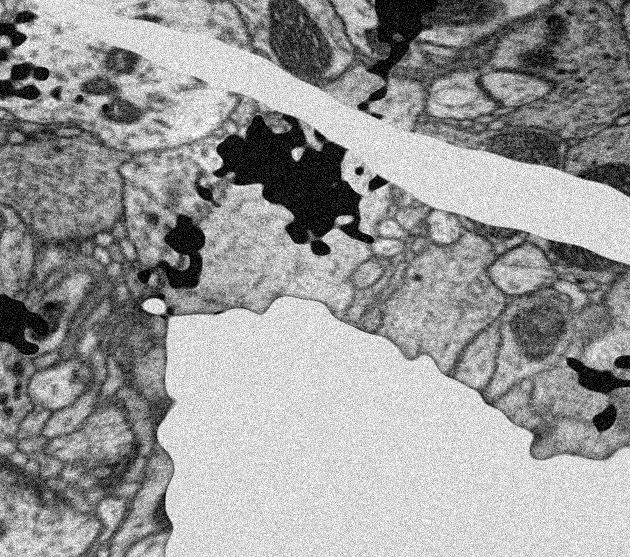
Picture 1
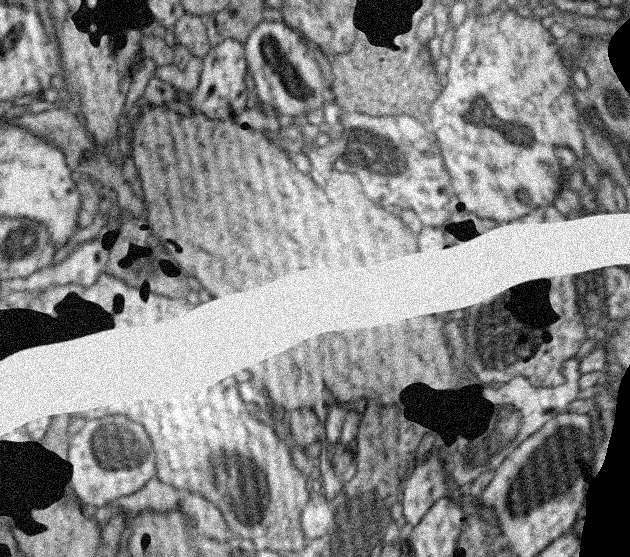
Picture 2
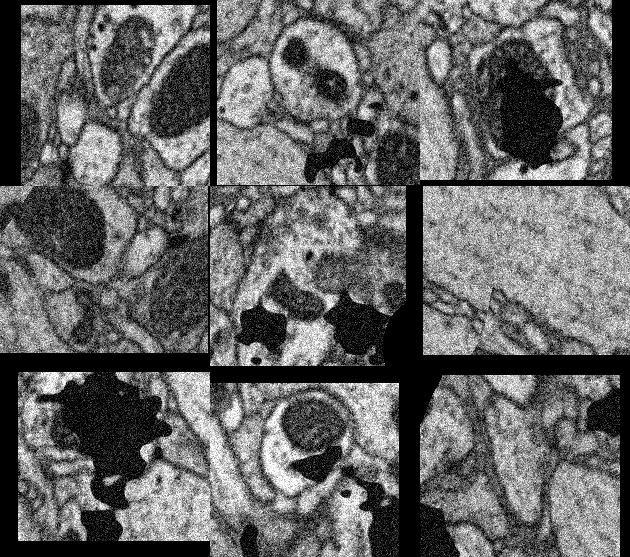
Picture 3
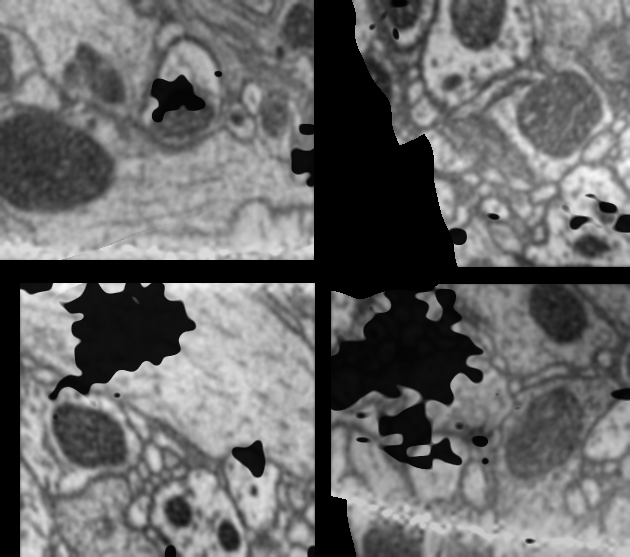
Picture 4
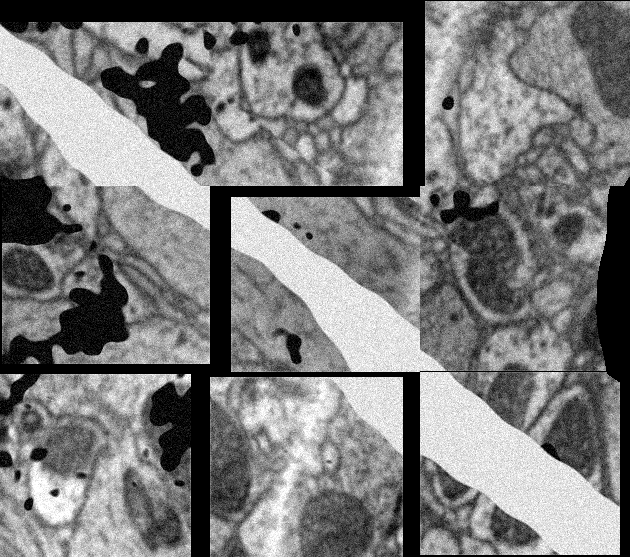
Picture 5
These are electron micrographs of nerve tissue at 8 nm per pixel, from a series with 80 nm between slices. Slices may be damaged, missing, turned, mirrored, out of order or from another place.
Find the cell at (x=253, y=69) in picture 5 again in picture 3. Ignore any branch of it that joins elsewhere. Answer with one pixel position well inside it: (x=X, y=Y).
(x=309, y=64)

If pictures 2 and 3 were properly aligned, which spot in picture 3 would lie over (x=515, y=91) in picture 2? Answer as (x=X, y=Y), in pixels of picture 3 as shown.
(x=319, y=264)

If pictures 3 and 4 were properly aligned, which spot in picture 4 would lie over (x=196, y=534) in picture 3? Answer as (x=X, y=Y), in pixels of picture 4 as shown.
(x=124, y=195)

